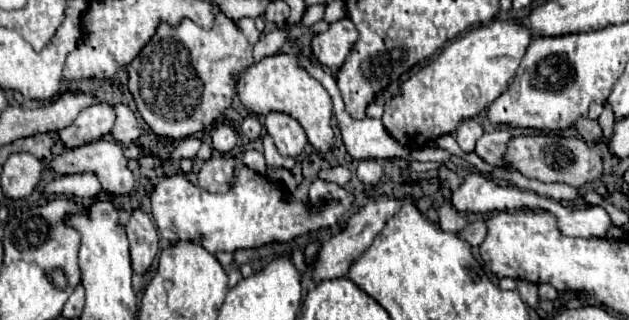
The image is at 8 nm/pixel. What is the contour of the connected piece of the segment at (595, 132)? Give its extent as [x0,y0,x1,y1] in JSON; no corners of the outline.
[575,117,603,141]

